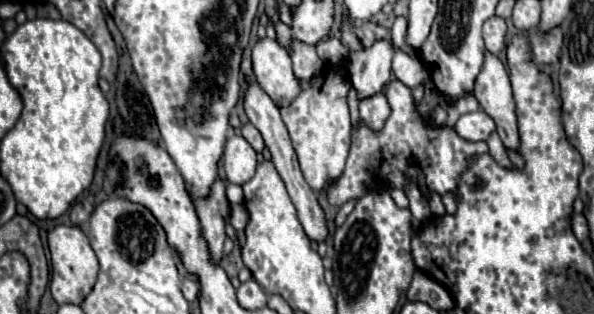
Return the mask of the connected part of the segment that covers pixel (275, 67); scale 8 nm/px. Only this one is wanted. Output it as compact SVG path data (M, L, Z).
M272 38L258 40L252 50L252 70L258 84L276 102L276 106L290 104L300 92L300 80L292 70L292 58L286 46Z

